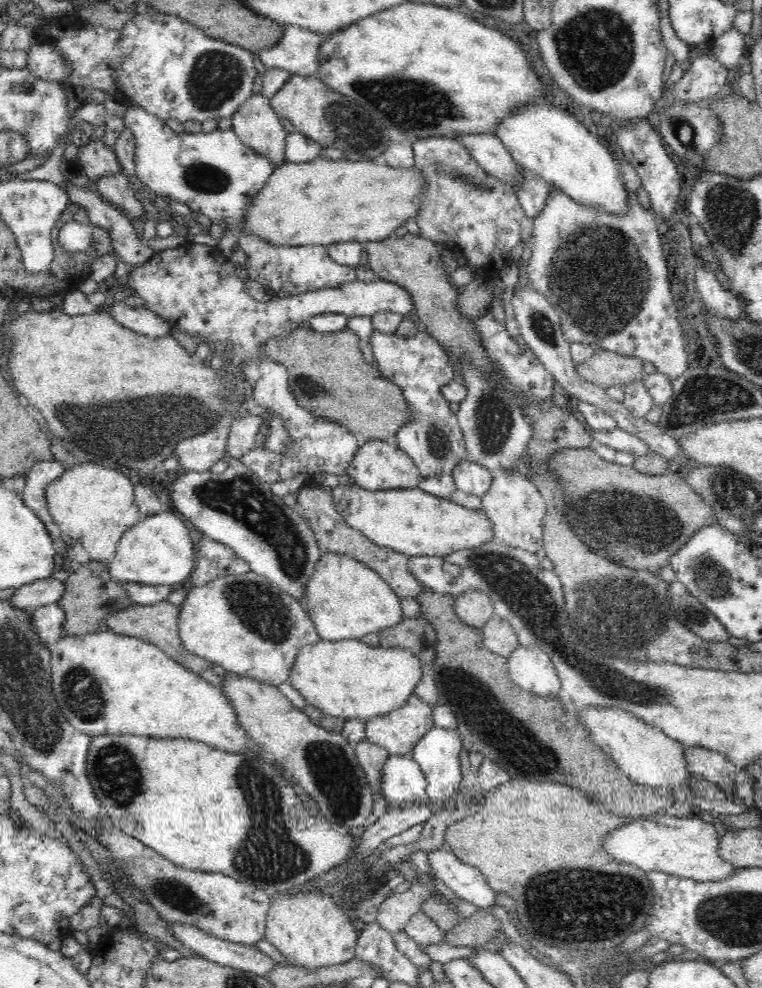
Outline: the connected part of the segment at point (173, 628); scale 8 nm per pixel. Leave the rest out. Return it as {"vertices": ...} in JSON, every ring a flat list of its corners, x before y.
{"vertices":[[169,601,158,602,148,606,136,604,124,612,118,612,116,615,109,616,105,621,107,630,114,631,118,634,134,635,141,639,160,647,166,654,169,654,175,662,184,665,186,668,195,673,204,672,204,670,212,670,212,662,197,656,194,652,186,649,182,637,180,637,180,629,178,628,180,620,180,606,171,604]]}

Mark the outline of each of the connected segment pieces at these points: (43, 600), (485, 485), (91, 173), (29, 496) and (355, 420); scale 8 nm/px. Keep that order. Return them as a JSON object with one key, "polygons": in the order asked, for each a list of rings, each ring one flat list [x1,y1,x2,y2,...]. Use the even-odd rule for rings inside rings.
{"polygons":[[[48,577,36,582,21,586,10,596,14,605,24,607,39,607,58,603,62,594,66,592,65,581]],[[467,459,454,466,451,472,456,489,481,497,490,488,493,473]],[[102,140,89,141,82,146,80,162,93,184,105,176,116,176,122,173,120,161,114,150]],[[54,459,36,462,26,474,27,482,21,494,26,506,37,512,38,518,45,523,54,542,60,540,60,537,61,539,64,538,64,536,49,514,45,499,45,490,48,484,56,480,64,472,66,472,66,464,60,462,60,460]],[[301,326,290,329,285,335,272,335,260,346,259,352,266,359,283,364,289,377,289,388,296,403,316,418,330,418,352,433,361,433,368,440,393,440,398,428,410,420,410,411,402,397,402,391,388,378,382,377,363,357,358,345,360,338,350,326,333,333,319,333]]]}

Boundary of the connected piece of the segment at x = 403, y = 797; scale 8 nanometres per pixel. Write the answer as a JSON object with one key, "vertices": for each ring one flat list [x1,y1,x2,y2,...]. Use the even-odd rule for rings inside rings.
{"vertices":[[390,755,382,772,382,793,389,805,425,799,427,780,418,761,410,755]]}

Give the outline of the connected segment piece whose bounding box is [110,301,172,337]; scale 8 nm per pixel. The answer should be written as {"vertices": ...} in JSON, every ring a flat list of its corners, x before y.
{"vertices":[[124,301,116,302,111,306,111,315,125,327,131,328,138,333,157,337,169,333,172,326,154,311,142,307,132,307]]}

